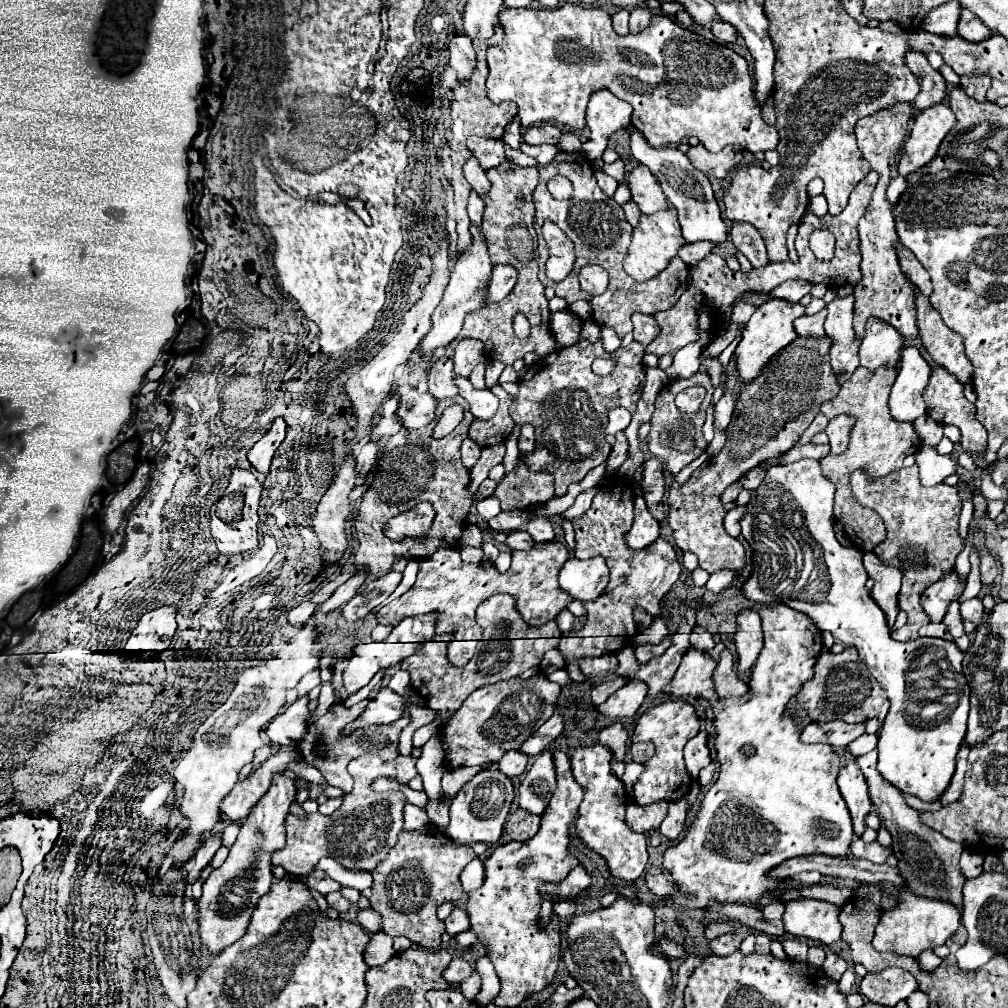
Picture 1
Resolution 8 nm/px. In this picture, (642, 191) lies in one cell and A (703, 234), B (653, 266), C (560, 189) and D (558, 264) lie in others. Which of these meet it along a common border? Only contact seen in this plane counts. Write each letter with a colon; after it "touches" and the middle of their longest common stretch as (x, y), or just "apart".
A: touches (657, 182)
B: touches (656, 211)
C: apart
D: apart

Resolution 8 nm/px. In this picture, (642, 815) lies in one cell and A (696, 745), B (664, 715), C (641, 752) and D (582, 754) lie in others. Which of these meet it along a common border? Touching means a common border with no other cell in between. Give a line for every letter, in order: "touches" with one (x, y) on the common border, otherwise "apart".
A: apart
B: touches (647, 804)
C: apart
D: touches (628, 825)

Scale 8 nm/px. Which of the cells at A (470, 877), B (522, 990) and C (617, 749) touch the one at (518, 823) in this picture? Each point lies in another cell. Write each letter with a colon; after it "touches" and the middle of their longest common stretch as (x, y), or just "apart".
A: apart
B: touches (531, 836)
C: apart

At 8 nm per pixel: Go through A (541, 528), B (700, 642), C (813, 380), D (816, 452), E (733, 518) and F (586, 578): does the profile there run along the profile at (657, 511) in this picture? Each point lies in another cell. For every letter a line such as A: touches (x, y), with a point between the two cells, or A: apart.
A: apart
B: apart
C: touches (665, 507)
D: apart
E: apart
F: apart

